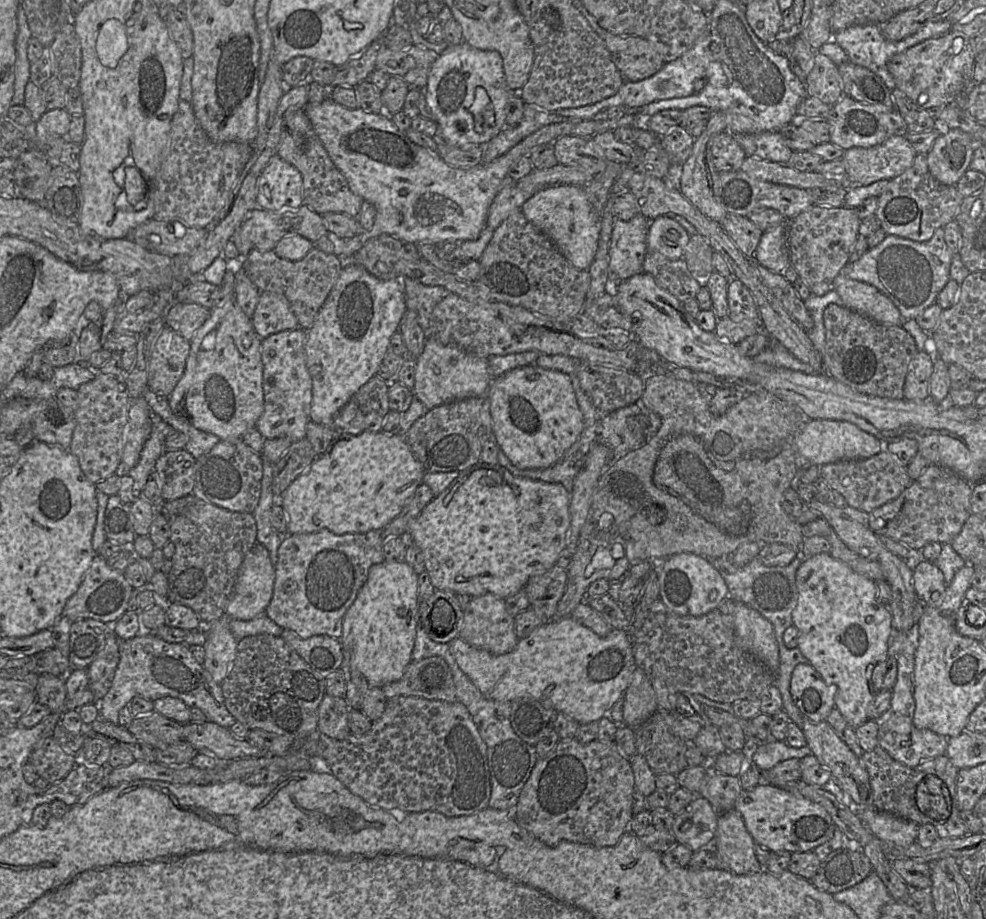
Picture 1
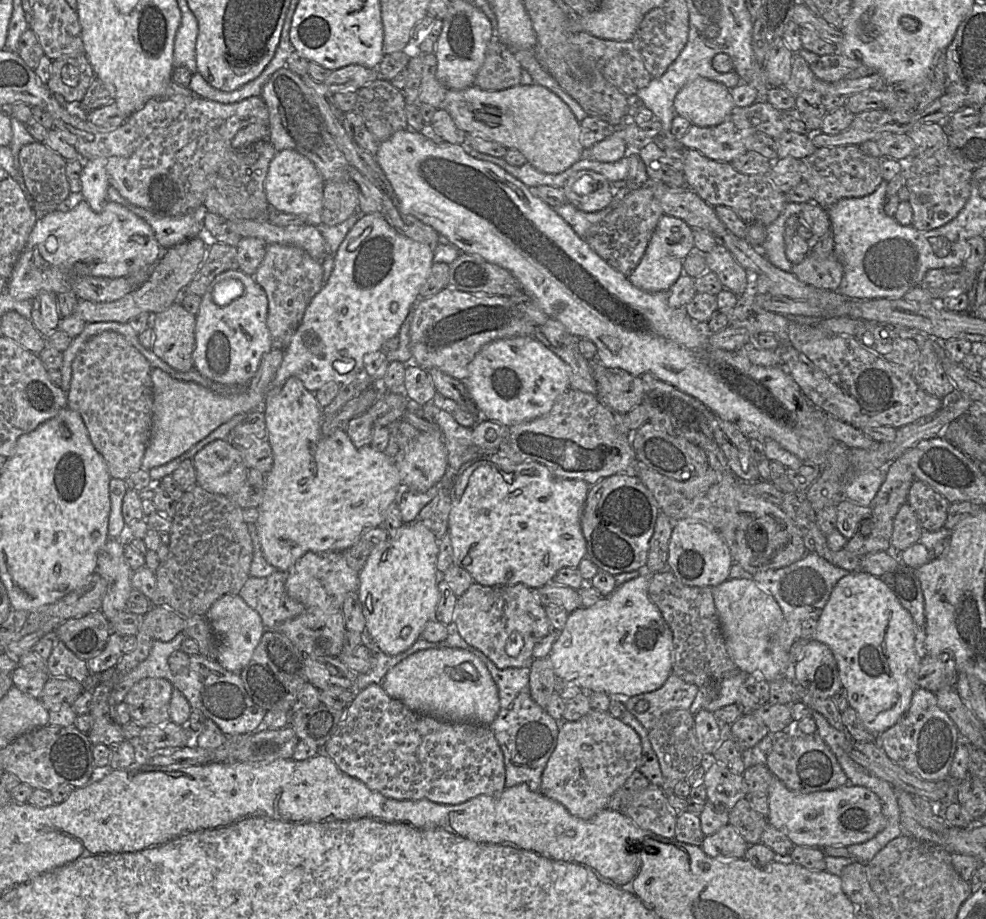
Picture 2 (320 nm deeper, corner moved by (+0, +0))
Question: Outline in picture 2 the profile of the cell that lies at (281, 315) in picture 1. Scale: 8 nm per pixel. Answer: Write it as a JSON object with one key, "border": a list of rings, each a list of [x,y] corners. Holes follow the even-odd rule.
{"border":[[[282,244],[266,246],[266,253],[254,278],[268,298],[267,327],[274,349],[285,350],[291,343],[313,297],[323,287],[322,260],[313,259],[305,250]]]}

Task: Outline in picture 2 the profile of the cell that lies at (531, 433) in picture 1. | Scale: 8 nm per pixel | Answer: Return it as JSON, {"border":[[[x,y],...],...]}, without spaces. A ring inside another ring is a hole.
{"border":[[[523,336],[507,339],[497,339],[485,344],[468,365],[468,374],[469,375],[464,380],[464,383],[469,391],[469,394],[473,398],[477,408],[484,416],[484,420],[499,422],[504,425],[514,425],[530,421],[532,419],[547,414],[553,407],[555,401],[570,388],[572,369],[565,361],[559,358],[556,354],[554,354],[543,343],[535,339],[533,336]]]}

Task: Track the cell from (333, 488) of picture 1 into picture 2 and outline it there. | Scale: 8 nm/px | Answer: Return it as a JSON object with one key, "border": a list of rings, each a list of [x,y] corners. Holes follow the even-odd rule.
{"border":[[[295,376],[288,378],[282,386],[276,389],[268,389],[265,395],[264,414],[267,428],[267,440],[271,445],[274,460],[270,471],[267,472],[265,476],[264,498],[258,507],[259,517],[255,524],[265,559],[269,564],[280,571],[288,571],[295,562],[307,552],[325,553],[346,551],[364,534],[365,531],[383,525],[387,508],[391,503],[398,501],[400,493],[403,490],[395,459],[388,457],[384,452],[374,449],[372,445],[356,447],[345,430],[338,429],[331,435],[325,436],[321,430],[323,421],[322,412],[323,410],[318,404],[315,394],[308,391],[302,381]]]}

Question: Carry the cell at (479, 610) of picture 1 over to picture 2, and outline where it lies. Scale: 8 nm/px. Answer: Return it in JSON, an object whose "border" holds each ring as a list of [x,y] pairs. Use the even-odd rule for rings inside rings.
{"border":[[[473,583],[458,598],[453,615],[456,630],[499,669],[530,667],[535,644],[552,630],[533,590],[523,584],[483,586]]]}

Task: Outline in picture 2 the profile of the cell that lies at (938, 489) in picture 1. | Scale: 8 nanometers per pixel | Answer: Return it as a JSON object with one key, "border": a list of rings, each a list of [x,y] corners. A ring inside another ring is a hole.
{"border":[[[908,502],[899,507],[893,520],[890,544],[897,551],[903,551],[919,541],[921,525]]]}

